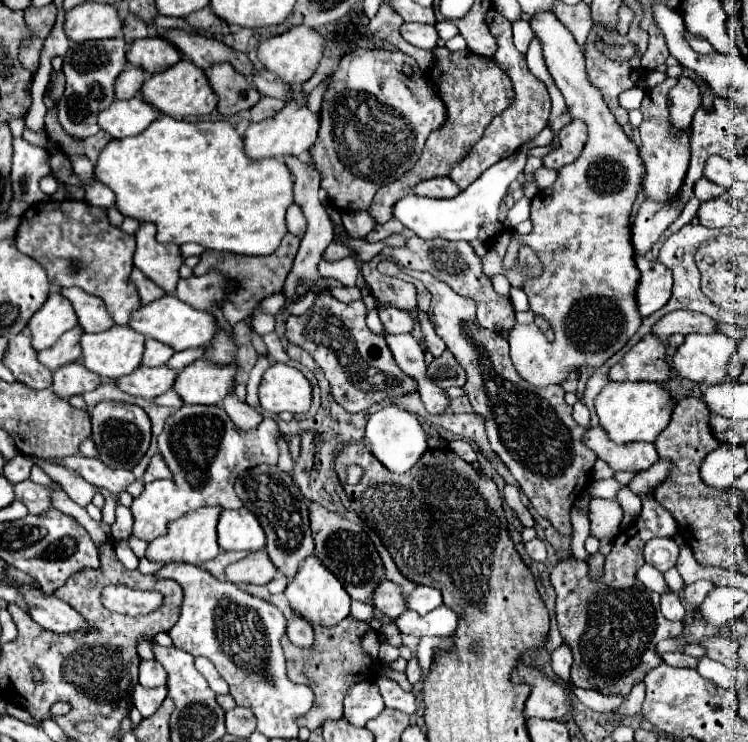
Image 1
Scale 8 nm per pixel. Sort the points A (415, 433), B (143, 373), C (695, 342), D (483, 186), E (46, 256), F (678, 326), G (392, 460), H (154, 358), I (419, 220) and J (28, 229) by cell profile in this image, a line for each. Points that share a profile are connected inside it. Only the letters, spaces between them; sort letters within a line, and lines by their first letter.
A G
B
C
D I
E J
F
H

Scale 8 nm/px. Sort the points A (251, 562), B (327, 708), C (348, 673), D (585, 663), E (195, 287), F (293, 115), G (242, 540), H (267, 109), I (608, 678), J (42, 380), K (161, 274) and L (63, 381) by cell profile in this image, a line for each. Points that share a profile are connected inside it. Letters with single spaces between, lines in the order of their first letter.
A
B C
D I
E
F
G
H
J
K
L

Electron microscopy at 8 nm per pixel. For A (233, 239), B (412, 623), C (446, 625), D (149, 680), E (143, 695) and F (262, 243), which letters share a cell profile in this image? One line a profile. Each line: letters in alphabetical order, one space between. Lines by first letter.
A F
B C
D
E

